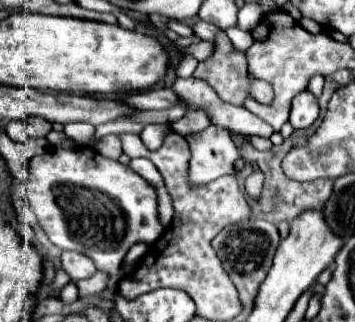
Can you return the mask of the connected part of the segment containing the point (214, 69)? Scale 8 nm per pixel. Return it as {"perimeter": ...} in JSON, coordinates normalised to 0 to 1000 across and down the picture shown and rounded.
{"perimeter":[[[614,99],[603,112],[603,161],[575,186],[558,193],[558,211],[546,217],[552,242],[580,248],[625,311],[693,311],[693,304],[715,304],[732,323],[761,323],[766,317],[766,267],[749,248],[727,248],[727,242],[704,242],[699,236],[699,199],[693,199],[693,161],[665,155],[642,112],[631,99]]]}

